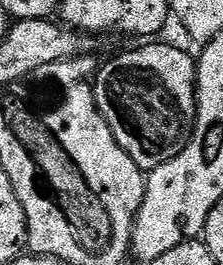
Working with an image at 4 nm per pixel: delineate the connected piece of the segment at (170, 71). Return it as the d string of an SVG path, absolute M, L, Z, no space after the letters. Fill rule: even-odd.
M151 40L148 46L139 46L136 50L127 50L116 58L98 67L93 78L95 103L101 116L109 124L117 144L125 148L140 170L150 172L161 164L173 160L189 144L191 133L195 130L195 113L197 100L195 99L195 76L197 62L190 58L179 46L166 46L163 40Z

